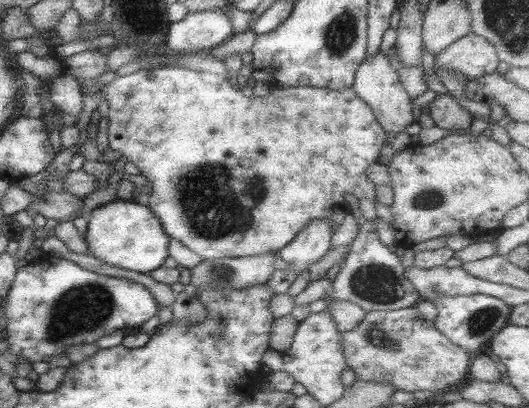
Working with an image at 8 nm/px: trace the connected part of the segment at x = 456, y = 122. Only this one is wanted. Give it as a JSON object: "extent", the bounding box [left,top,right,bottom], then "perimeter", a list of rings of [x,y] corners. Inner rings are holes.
{"extent":[429,94,473,131],"perimeter":[[[440,94],[429,108],[435,126],[444,131],[468,131],[472,125],[473,116],[448,94]]]}

